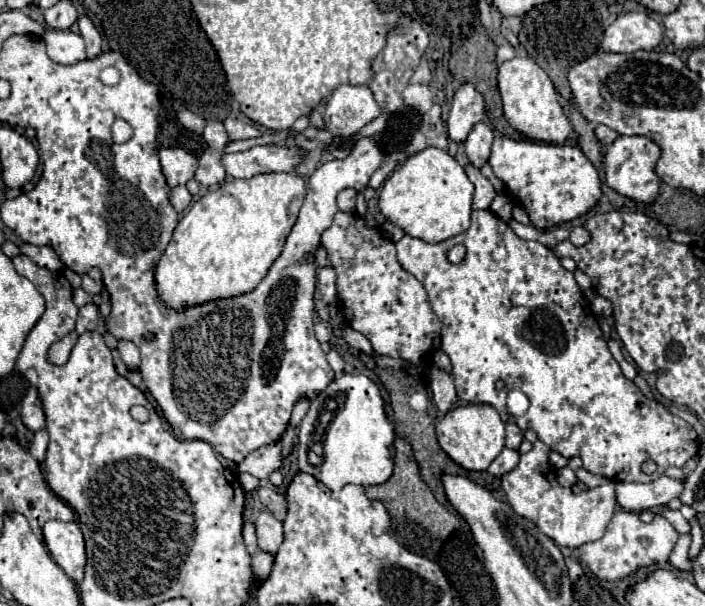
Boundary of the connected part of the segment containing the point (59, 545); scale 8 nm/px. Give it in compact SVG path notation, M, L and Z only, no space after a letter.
M48 521L42 527L44 543L52 555L52 559L66 571L66 575L80 583L84 577L84 537L80 527L74 521Z

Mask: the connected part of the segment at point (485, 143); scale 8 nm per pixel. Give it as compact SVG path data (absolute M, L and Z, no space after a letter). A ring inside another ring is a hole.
M478 123L470 131L464 147L466 147L466 157L470 159L470 163L474 167L482 167L482 165L488 163L492 139L494 139L494 133L492 133L492 129L486 123Z

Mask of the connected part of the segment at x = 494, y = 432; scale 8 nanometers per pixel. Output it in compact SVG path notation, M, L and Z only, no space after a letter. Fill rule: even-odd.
M466 405L450 409L444 419L436 425L440 447L466 471L486 471L488 465L500 455L504 447L504 423L492 405Z

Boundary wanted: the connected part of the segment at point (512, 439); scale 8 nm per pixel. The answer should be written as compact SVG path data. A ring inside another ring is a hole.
M506 423L506 447L518 449L522 441L524 441L522 429L516 423Z

